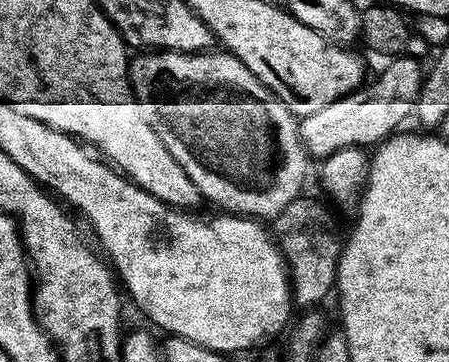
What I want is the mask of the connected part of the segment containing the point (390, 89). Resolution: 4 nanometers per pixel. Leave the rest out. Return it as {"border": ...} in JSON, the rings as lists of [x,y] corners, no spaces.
{"border":[[[401,55],[385,65],[388,66],[373,85],[365,84],[334,103],[326,103],[326,107],[314,111],[314,115],[299,118],[300,138],[313,158],[325,159],[342,148],[375,147],[393,136],[407,117],[409,120],[413,116],[420,88],[424,86],[425,70],[421,62],[415,57]]]}

